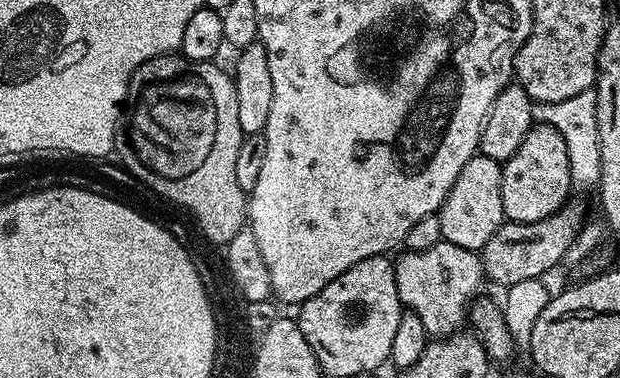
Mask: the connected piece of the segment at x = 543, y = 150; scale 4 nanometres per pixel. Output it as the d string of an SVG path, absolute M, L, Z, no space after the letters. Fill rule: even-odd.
M537 123L526 133L526 141L518 145L518 153L502 164L502 209L504 217L510 223L533 223L542 221L560 210L569 202L574 188L570 177L570 157L566 157L566 141L562 141L562 133L545 123Z

